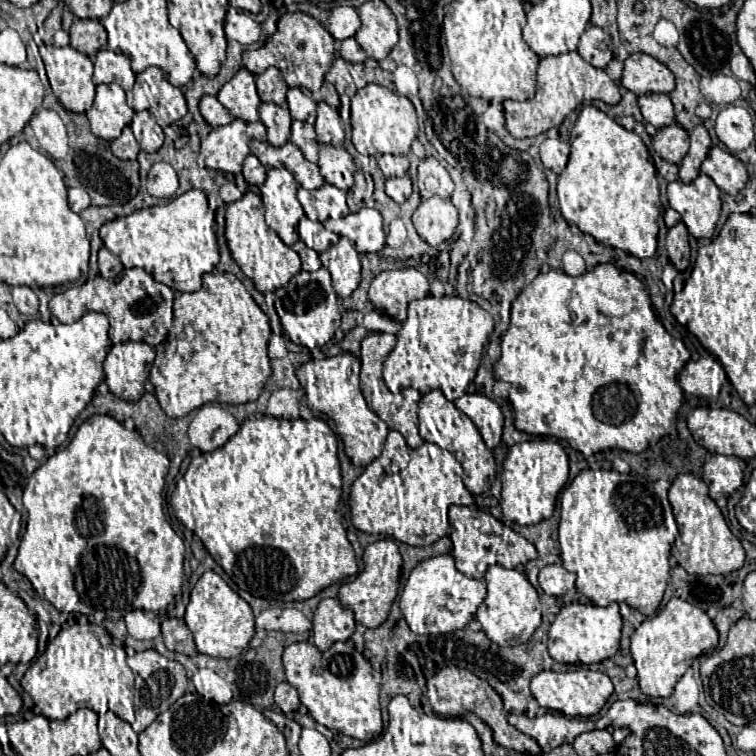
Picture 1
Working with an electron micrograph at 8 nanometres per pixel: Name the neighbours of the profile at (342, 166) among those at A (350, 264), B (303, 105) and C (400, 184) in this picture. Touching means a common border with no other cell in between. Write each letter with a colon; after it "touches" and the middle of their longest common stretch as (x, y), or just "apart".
A: apart
B: apart
C: apart

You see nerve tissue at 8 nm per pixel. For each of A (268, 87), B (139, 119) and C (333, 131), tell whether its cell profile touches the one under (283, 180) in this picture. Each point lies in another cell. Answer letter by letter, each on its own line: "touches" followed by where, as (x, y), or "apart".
A: apart
B: apart
C: apart

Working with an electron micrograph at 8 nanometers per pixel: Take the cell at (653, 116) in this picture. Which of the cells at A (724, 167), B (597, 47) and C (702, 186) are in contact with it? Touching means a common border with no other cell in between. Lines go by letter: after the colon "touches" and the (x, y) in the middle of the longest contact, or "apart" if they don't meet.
A: apart
B: apart
C: apart

